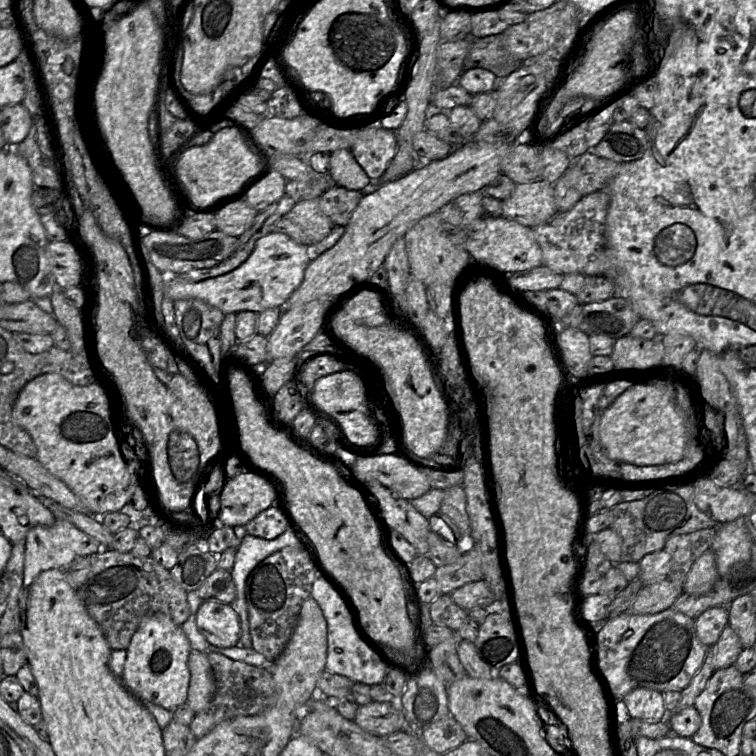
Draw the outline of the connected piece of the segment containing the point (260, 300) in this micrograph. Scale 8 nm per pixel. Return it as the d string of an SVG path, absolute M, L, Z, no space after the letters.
M269 232L261 237L249 257L234 270L200 282L167 277L166 293L176 300L200 299L224 314L240 311L261 313L274 307L284 307L290 295L300 286L311 262L307 246L281 232Z

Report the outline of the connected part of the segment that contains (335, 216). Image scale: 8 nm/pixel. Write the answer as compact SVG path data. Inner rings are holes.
M332 185L319 198L322 212L329 217L334 226L346 226L356 209L364 192L348 190L344 187Z

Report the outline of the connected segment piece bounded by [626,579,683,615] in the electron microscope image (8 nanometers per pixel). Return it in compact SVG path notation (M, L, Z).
M669 579L644 586L626 613L651 615L673 606L683 593L683 588L675 586Z

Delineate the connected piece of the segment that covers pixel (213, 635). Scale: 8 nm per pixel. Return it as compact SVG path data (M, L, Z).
M203 601L196 613L198 631L213 646L234 647L241 638L241 624L233 605L220 601Z

